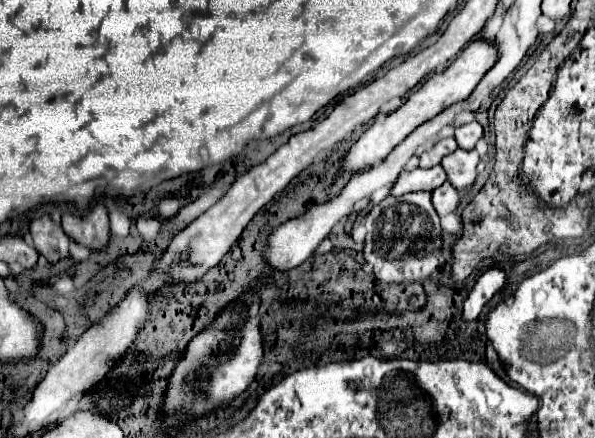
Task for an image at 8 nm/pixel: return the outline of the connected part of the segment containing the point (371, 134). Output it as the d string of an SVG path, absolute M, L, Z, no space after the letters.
M475 37L445 71L429 77L415 93L411 93L407 97L407 101L397 111L393 111L389 115L377 115L375 123L347 151L339 173L345 173L345 171L359 173L363 169L371 169L373 165L381 163L389 155L389 151L393 151L419 125L423 125L425 121L429 121L431 117L435 117L449 105L465 101L473 93L473 89L477 87L481 77L493 67L493 61L497 61L497 49L493 47L493 43L483 37L479 37L479 39Z

